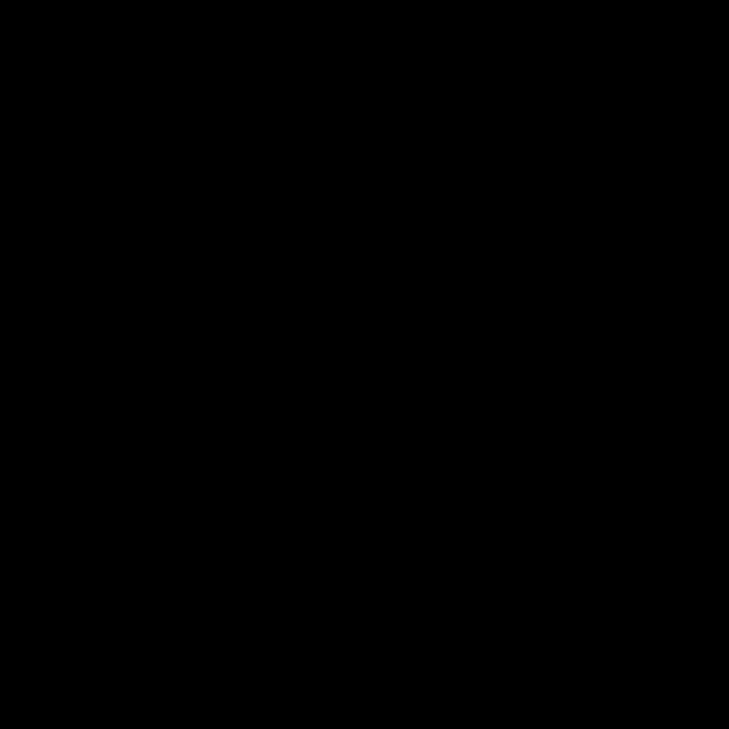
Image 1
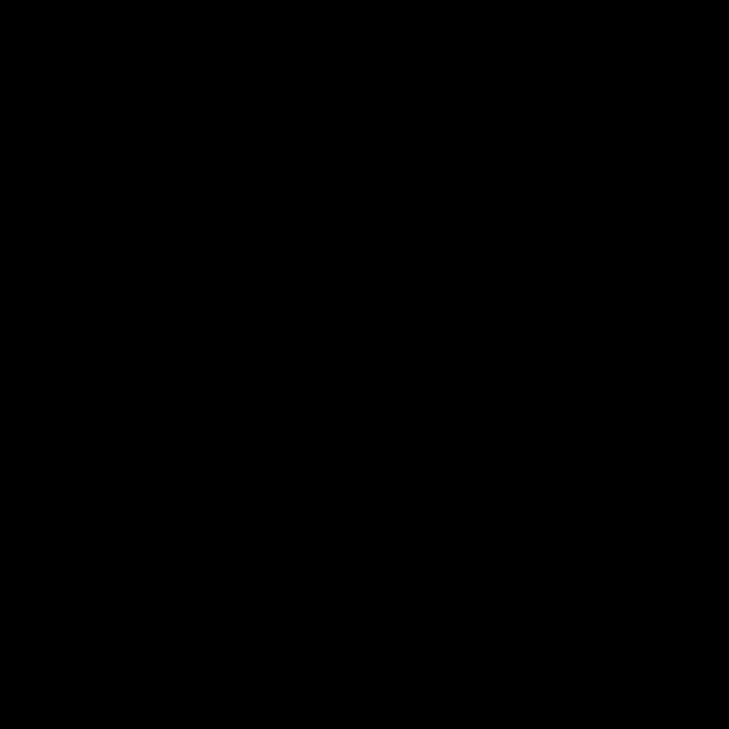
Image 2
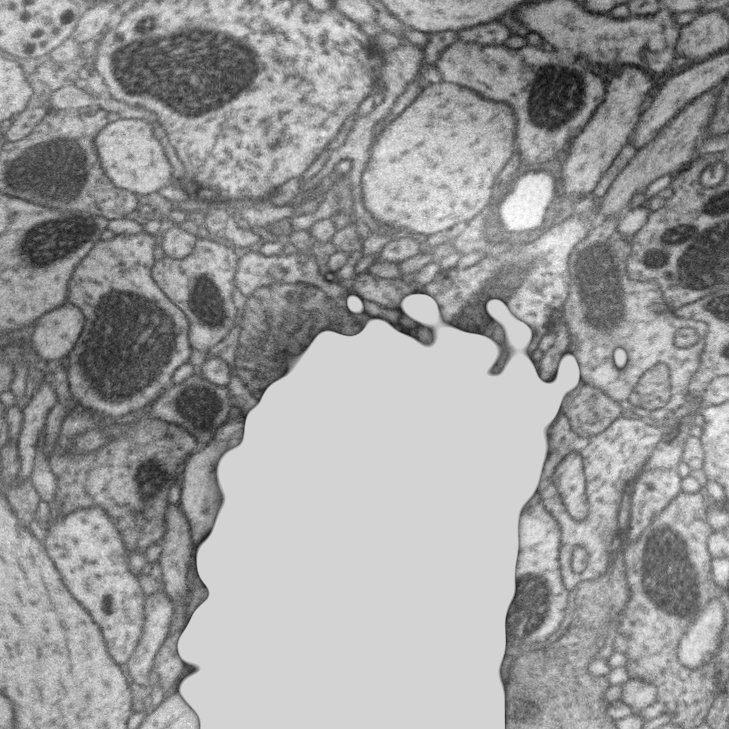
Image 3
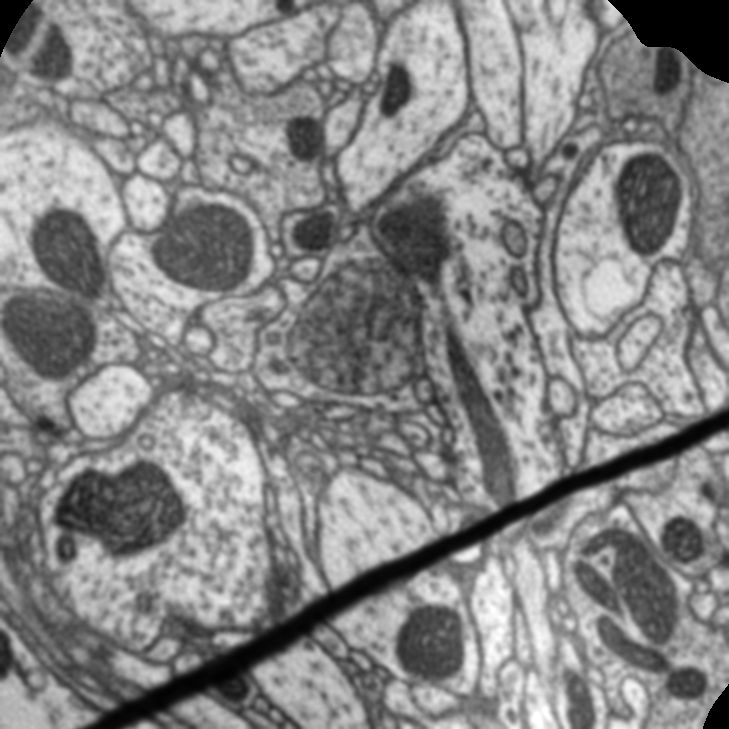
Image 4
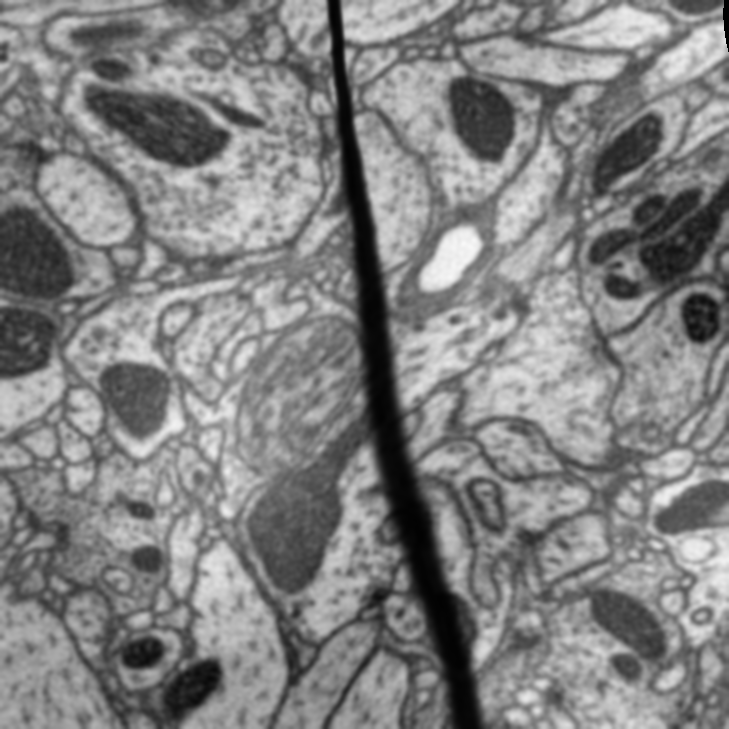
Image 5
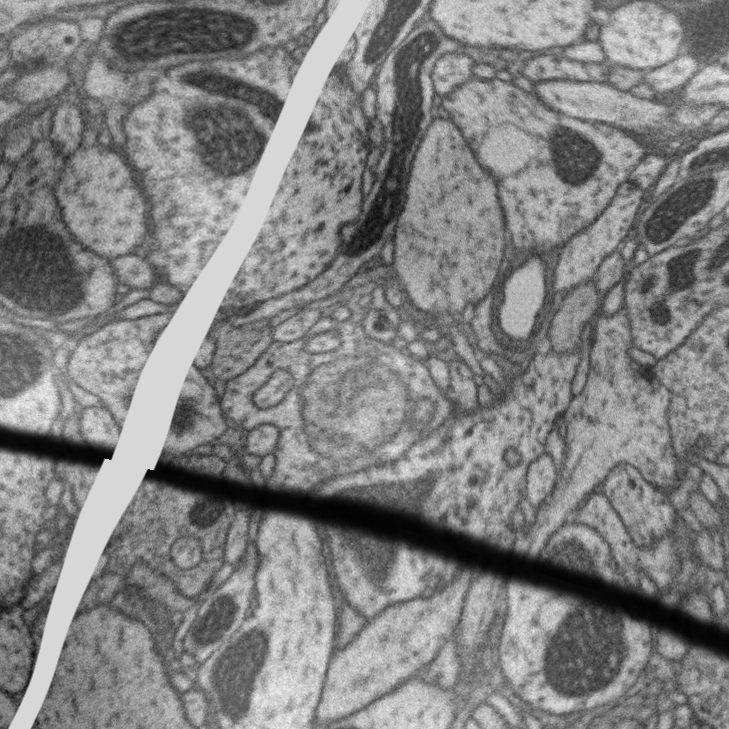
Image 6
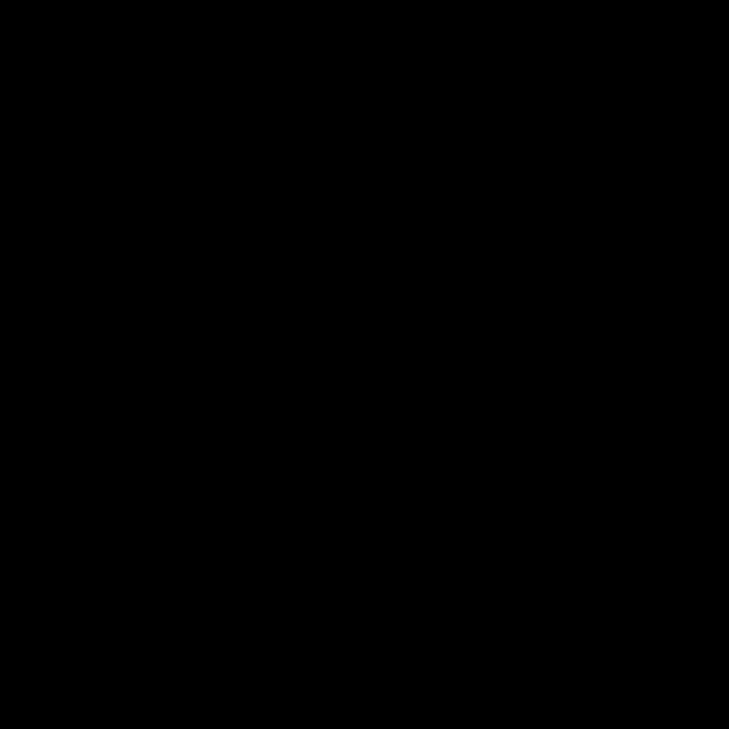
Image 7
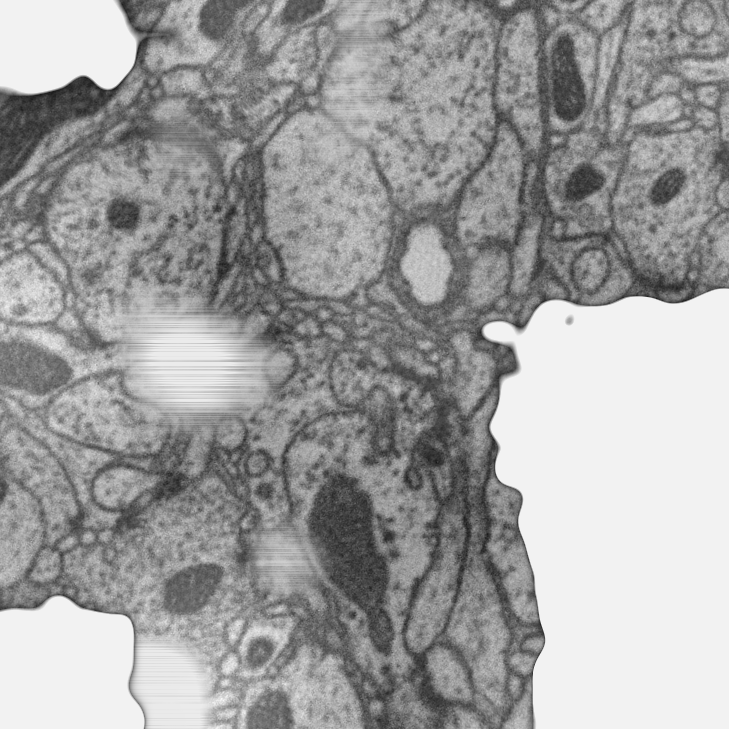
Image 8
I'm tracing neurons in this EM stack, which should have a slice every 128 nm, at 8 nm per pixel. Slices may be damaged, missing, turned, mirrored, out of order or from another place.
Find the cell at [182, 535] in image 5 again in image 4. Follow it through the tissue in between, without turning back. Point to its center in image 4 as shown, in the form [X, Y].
[343, 120]

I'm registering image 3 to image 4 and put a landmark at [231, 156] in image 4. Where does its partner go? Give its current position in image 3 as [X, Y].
[87, 441]

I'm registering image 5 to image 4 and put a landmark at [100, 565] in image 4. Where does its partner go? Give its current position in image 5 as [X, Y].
[148, 66]

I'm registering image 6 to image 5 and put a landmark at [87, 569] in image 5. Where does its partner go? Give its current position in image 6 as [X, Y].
[160, 547]

